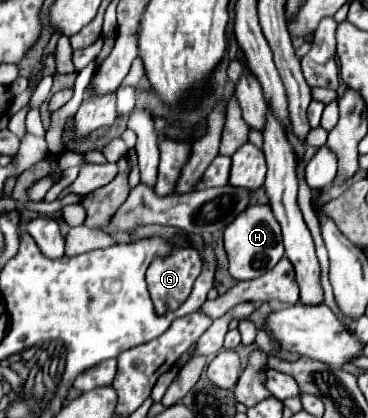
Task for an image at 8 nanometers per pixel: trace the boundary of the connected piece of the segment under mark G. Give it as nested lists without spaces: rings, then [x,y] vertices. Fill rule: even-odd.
[[[193,248],[175,250],[169,258],[157,258],[147,270],[147,286],[159,314],[177,310],[189,296],[201,272],[201,258]]]

